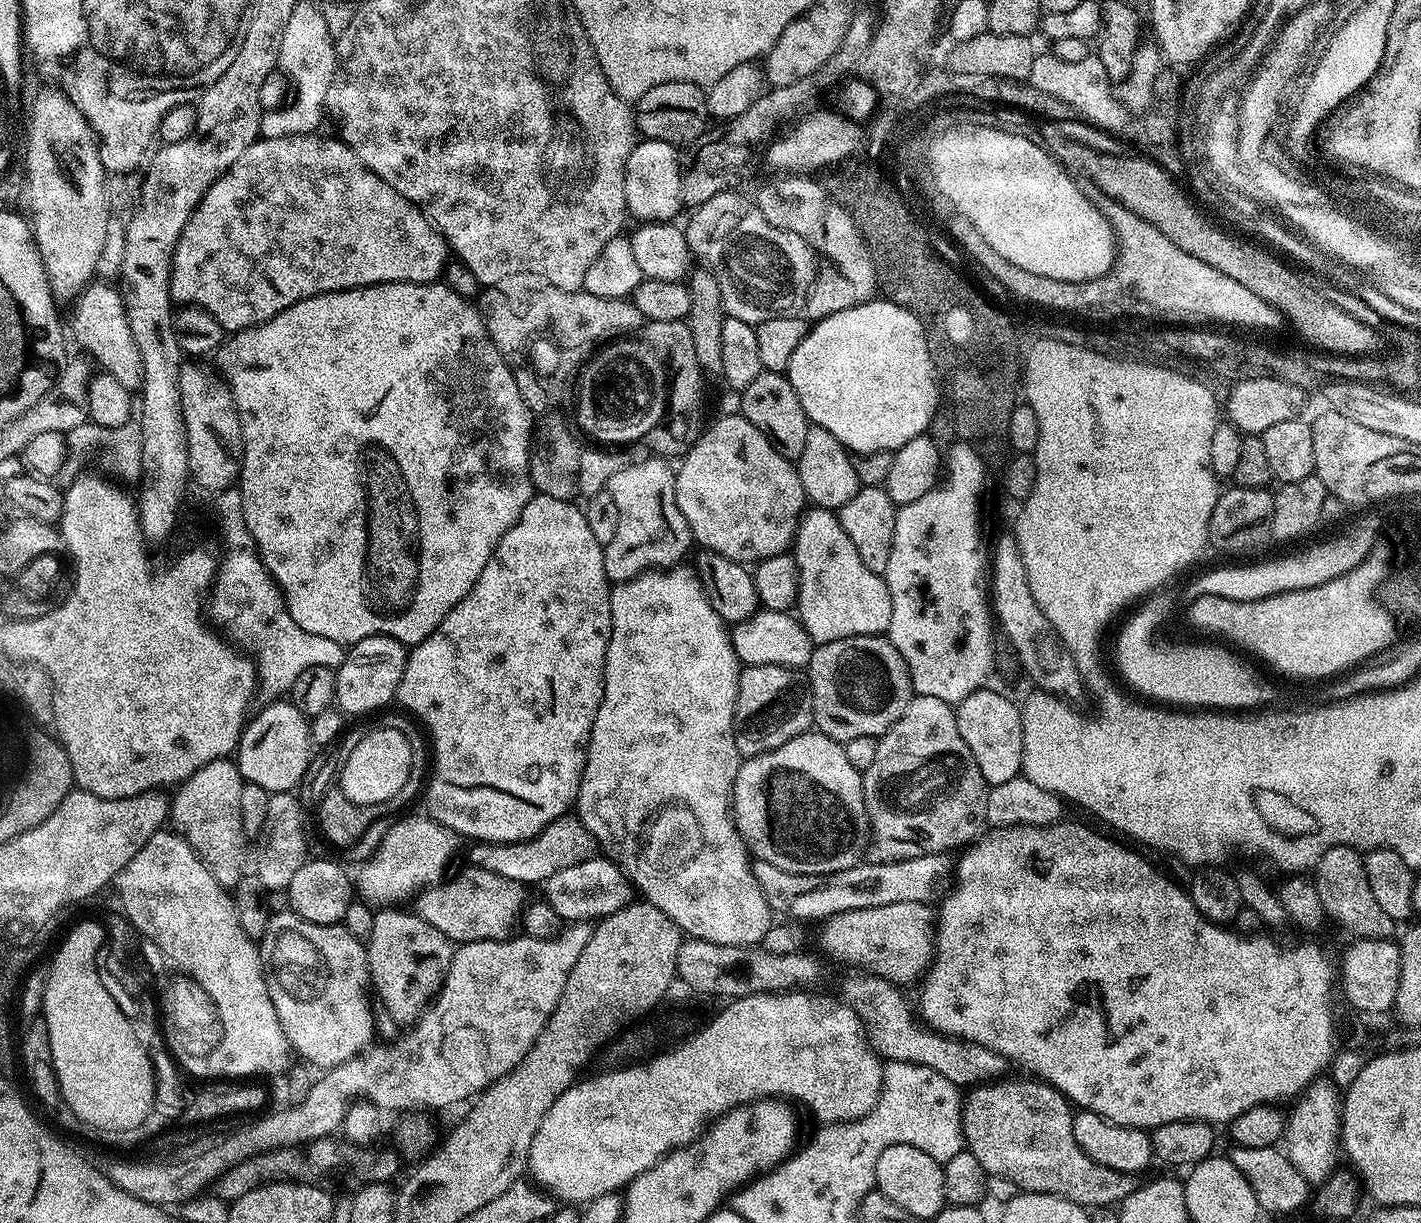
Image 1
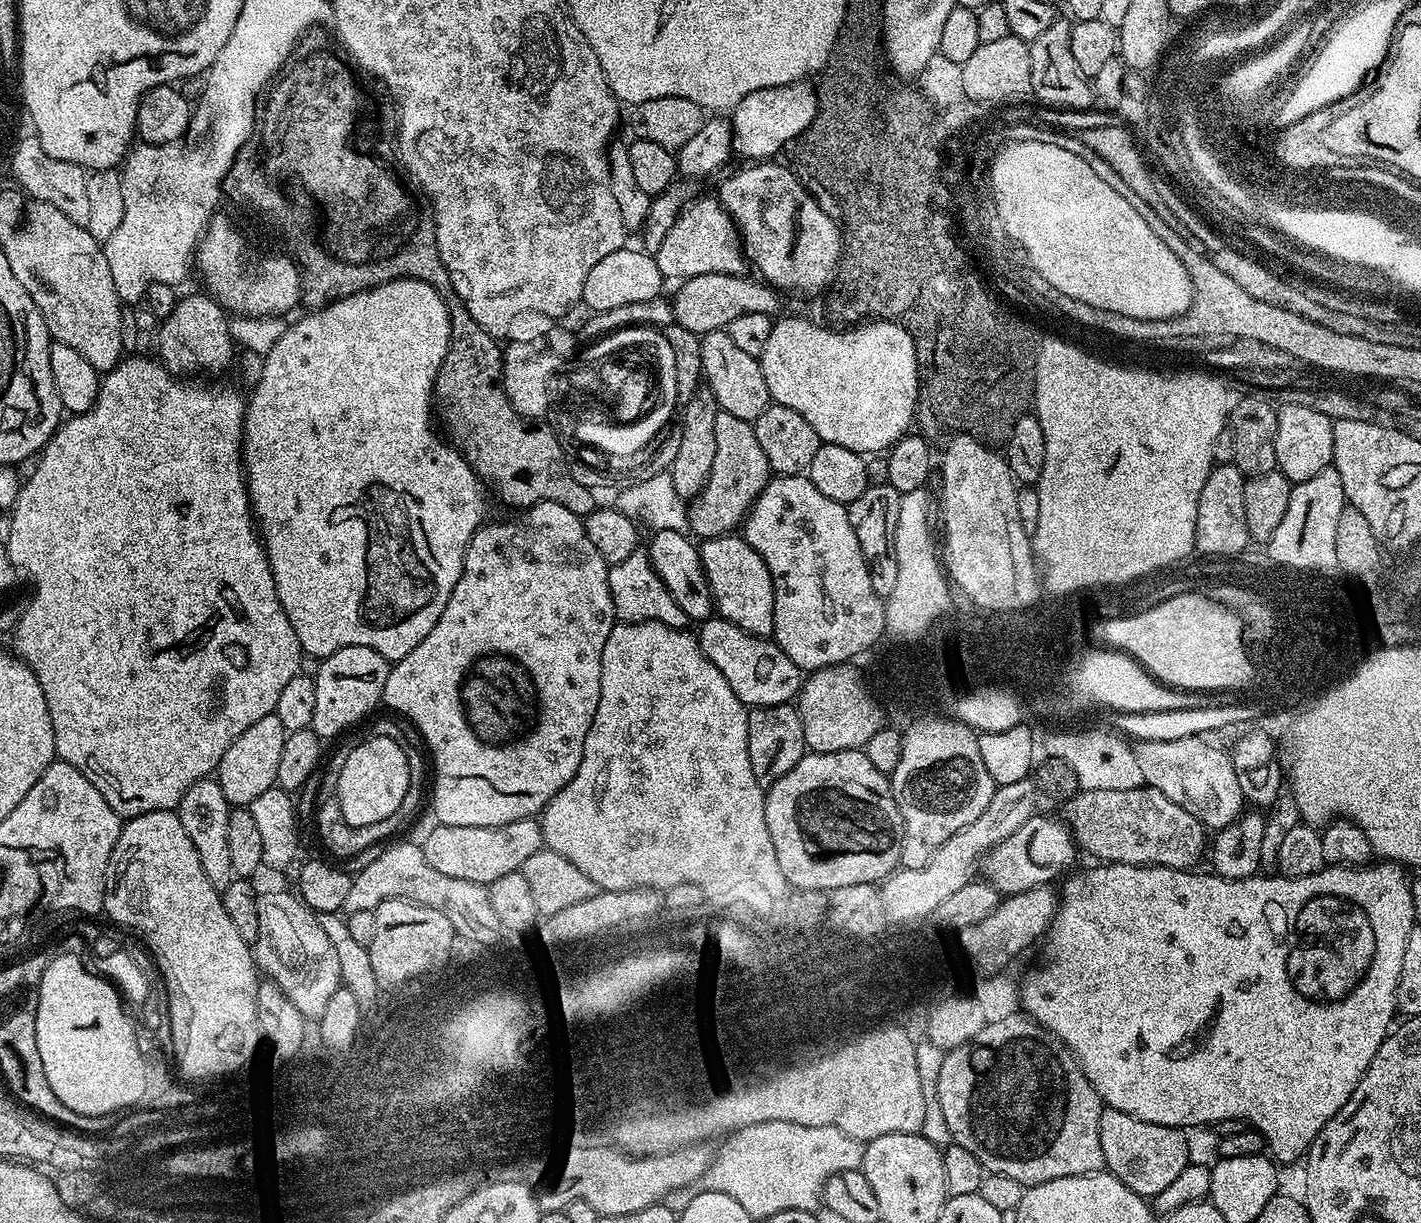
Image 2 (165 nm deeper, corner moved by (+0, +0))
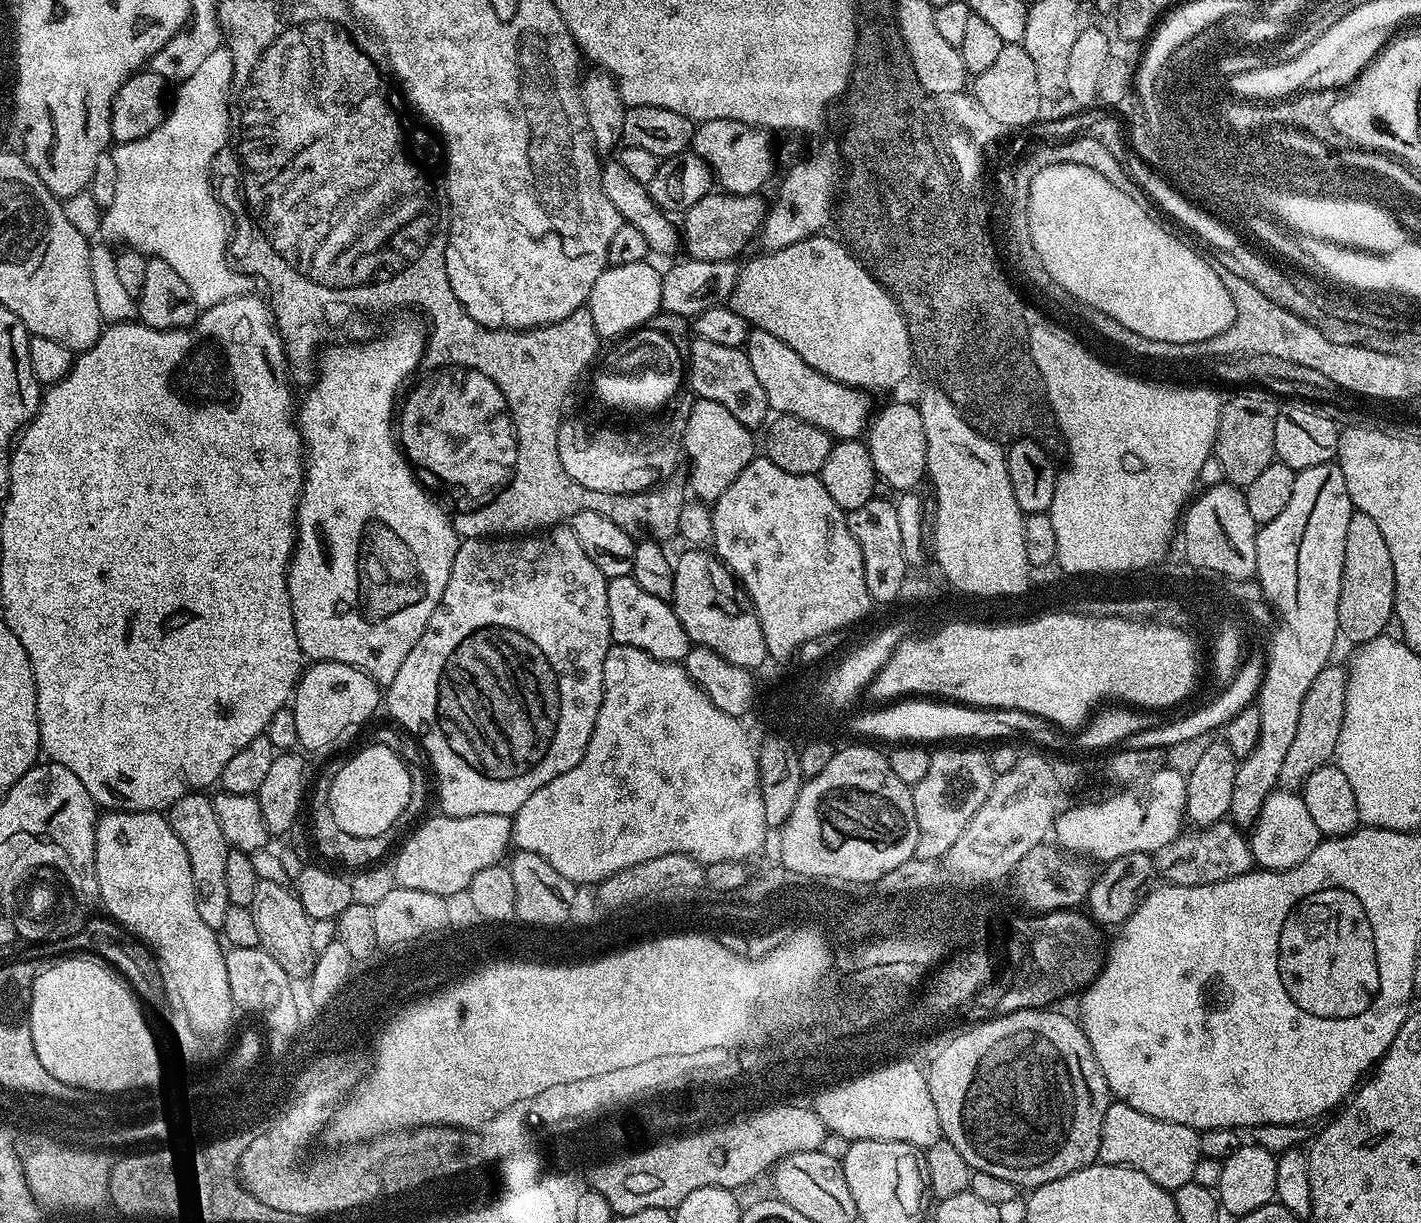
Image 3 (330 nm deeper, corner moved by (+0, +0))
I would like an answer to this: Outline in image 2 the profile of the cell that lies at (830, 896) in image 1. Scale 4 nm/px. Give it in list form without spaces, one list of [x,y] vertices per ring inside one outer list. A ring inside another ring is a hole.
[[[1041,814],[1032,815],[1014,834],[994,845],[982,860],[983,879],[1004,896],[1028,892],[1031,888],[1043,888],[1051,885],[1051,880],[1059,881],[1075,862],[1078,845],[1072,839],[1072,829],[1059,819],[1056,820],[1042,817]]]

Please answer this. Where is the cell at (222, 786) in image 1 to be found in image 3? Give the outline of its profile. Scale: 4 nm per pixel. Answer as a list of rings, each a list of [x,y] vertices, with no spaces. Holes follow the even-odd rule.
[[[204,792],[186,794],[167,809],[166,815],[168,825],[174,834],[178,834],[178,842],[186,846],[186,858],[190,858],[190,874],[196,887],[198,914],[202,914],[202,922],[206,922],[206,926],[223,929],[229,906],[226,894],[226,858],[230,845],[222,834],[222,826],[218,826],[218,814],[214,814],[212,796]]]

